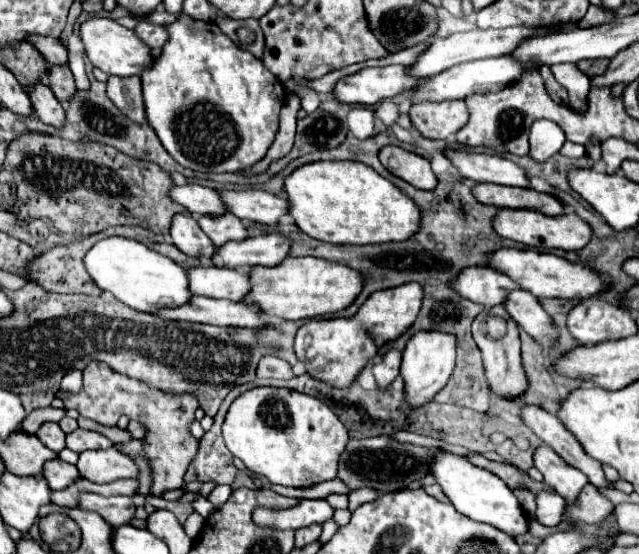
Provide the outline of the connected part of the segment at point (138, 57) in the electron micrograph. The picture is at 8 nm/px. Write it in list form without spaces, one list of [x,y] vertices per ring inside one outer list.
[[[91,18],[81,24],[81,40],[85,44],[85,52],[95,68],[101,68],[107,74],[115,74],[121,78],[141,76],[145,68],[153,66],[151,48],[137,38],[137,34],[129,28],[123,28],[111,18]]]

